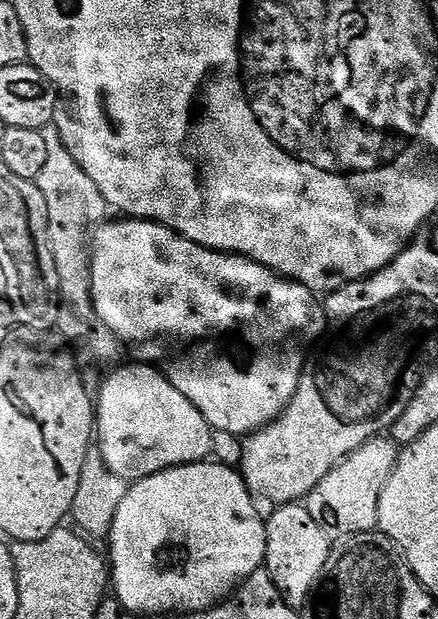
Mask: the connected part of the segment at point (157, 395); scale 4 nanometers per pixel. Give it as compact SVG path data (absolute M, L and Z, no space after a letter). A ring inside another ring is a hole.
M144 362L132 363L126 368L114 367L100 381L101 393L96 393L95 396L95 440L107 470L126 482L132 482L154 476L168 468L208 461L213 450L214 431L203 418L203 414L199 414L199 410L195 410L195 406L191 406L191 402L187 402L187 398L183 398L183 394L179 394L175 386L171 386L164 371Z

